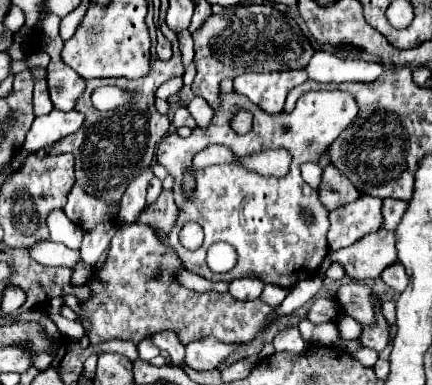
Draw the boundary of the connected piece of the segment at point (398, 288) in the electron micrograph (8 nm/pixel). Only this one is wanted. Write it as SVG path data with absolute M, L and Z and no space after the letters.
M400 263L390 265L388 269L384 269L384 273L382 273L382 281L384 281L390 289L394 289L396 293L402 293L402 291L406 289L406 285L408 285L406 271L404 271L404 267L402 267Z

